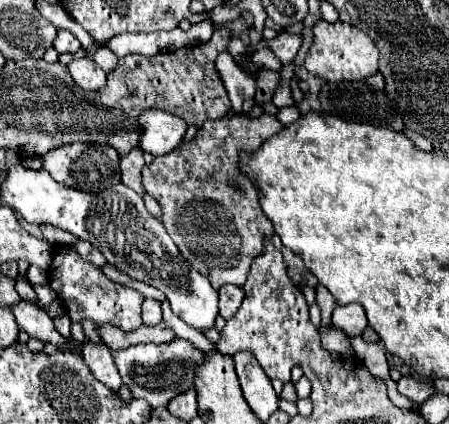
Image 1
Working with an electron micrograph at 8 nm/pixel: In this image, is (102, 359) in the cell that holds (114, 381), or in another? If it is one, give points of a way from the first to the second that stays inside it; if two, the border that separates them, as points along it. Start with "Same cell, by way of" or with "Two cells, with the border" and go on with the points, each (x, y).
Same cell, by way of (110, 369)

